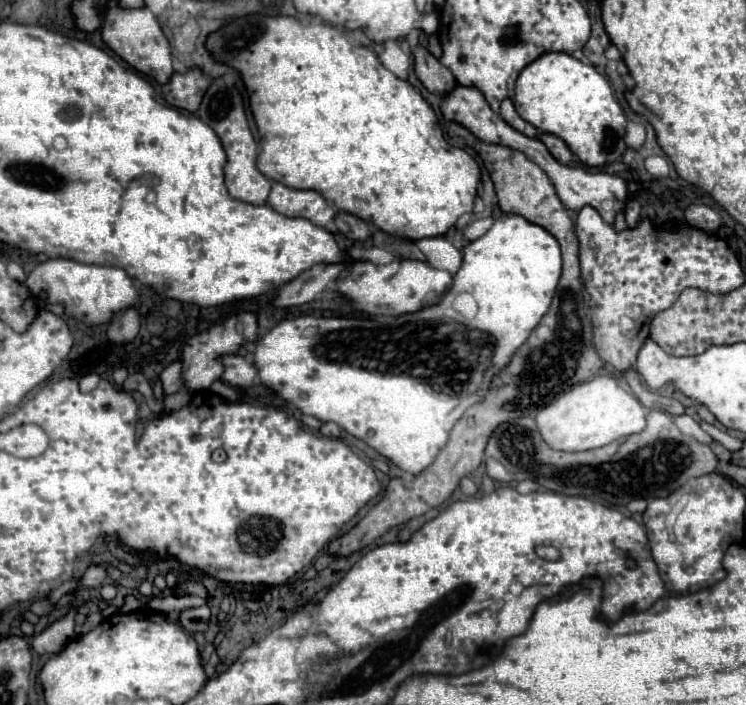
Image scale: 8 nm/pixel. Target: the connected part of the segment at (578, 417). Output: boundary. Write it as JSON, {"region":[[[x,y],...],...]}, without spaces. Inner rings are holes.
{"region":[[[599,375],[591,381],[575,385],[571,391],[563,393],[557,401],[537,413],[539,433],[543,435],[547,445],[559,451],[597,449],[621,437],[643,431],[645,423],[647,409],[631,391],[617,385],[615,377],[611,375]]]}

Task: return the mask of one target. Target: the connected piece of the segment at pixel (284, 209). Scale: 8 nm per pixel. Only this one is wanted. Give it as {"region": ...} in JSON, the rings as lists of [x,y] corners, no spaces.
{"region":[[[273,183],[267,203],[287,217],[305,217],[319,227],[325,227],[335,217],[335,207],[313,189],[293,189]]]}

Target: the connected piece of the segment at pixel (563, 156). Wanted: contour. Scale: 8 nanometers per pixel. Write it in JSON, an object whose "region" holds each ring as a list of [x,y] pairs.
{"region":[[[543,133],[539,139],[547,145],[549,153],[551,153],[559,163],[565,163],[565,165],[567,165],[567,163],[571,161],[573,153],[569,151],[569,147],[565,145],[563,139],[559,139],[559,137],[555,137],[555,135],[547,135],[547,133]]]}

